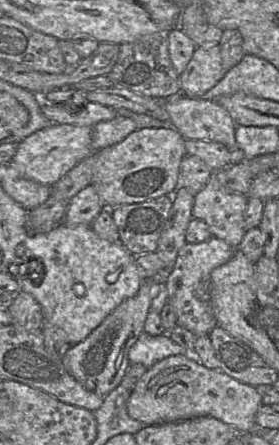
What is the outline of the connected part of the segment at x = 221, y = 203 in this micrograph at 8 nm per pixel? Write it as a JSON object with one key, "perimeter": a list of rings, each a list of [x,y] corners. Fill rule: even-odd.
{"perimeter":[[[212,170],[208,182],[195,194],[192,217],[203,220],[213,237],[238,248],[244,233],[245,194],[227,190],[217,179],[219,170]]]}

